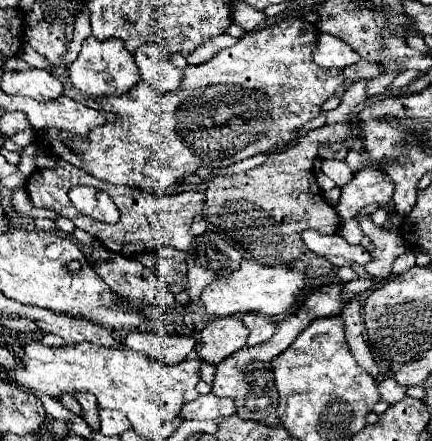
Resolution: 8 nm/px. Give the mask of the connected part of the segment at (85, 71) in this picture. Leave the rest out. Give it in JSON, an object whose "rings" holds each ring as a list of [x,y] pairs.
{"rings":[[[89,36],[83,40],[83,48],[77,60],[69,66],[69,78],[73,88],[89,98],[105,98],[105,96],[123,96],[133,86],[139,84],[139,72],[133,56],[127,52],[123,42],[119,40],[97,40]]]}

